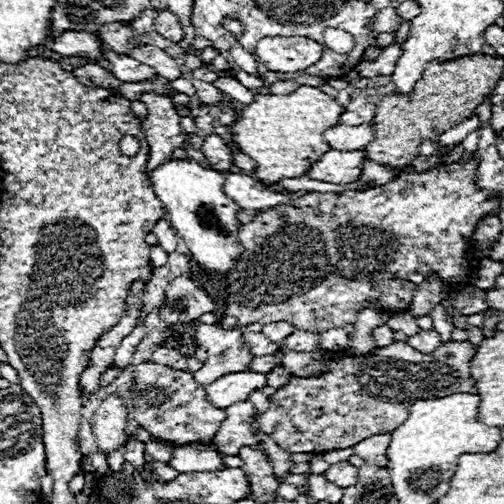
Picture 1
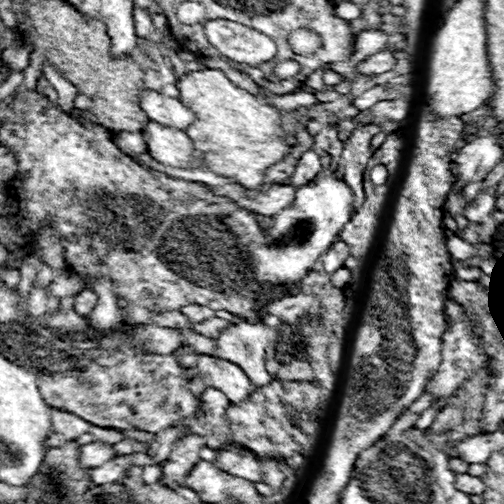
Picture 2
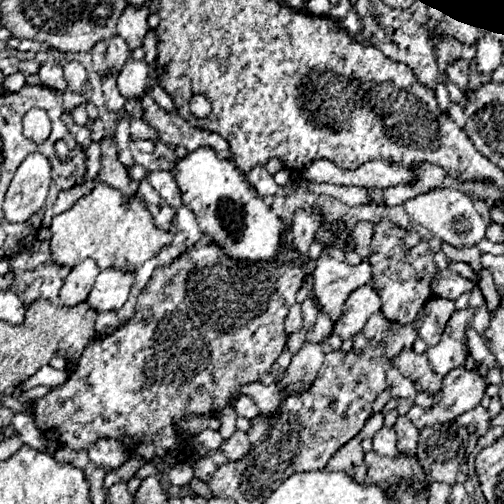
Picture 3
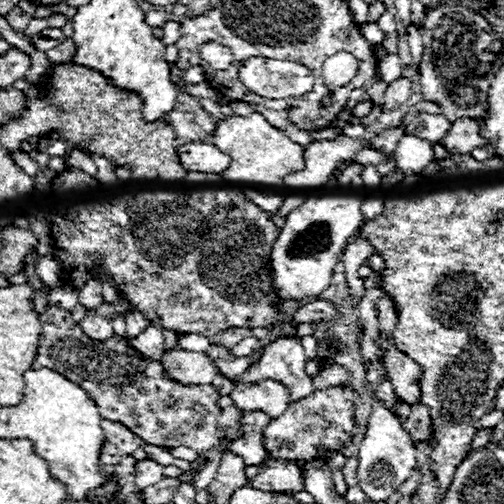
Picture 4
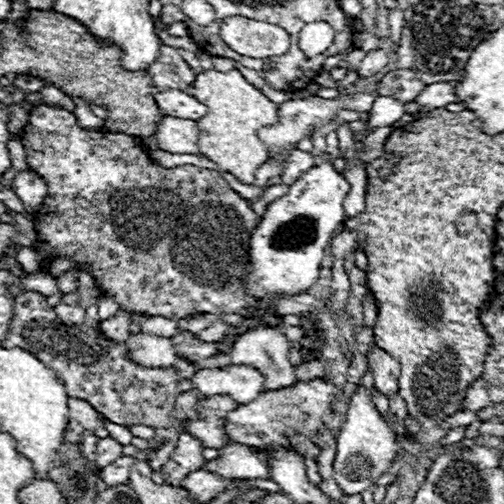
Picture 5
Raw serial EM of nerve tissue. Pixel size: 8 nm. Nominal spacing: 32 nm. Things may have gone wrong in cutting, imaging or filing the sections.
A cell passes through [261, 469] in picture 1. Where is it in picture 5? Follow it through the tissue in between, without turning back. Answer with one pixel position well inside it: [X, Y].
[186, 458]

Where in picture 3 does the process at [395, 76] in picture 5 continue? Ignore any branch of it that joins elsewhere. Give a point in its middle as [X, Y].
[108, 57]

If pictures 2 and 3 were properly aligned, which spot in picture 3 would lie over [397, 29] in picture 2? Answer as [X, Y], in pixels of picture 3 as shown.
[42, 51]

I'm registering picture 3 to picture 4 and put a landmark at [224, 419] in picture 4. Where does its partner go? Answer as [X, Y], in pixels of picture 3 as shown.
[362, 355]

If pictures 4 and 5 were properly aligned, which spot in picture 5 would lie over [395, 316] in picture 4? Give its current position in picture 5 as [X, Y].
[375, 313]

